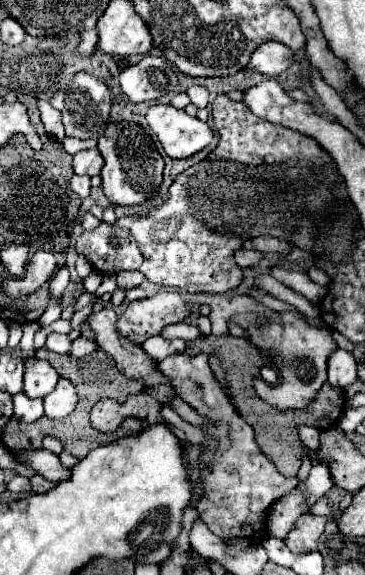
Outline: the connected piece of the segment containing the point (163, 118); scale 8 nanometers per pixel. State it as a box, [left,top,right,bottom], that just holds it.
[146,104,212,158]

